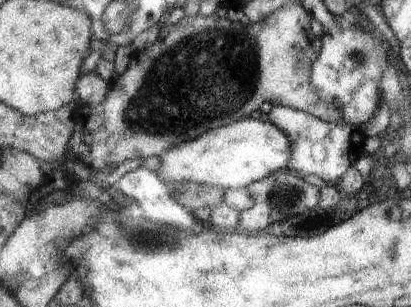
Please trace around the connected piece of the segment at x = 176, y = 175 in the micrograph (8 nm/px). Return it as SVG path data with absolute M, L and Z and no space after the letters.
M254 116L213 129L167 149L159 158L158 175L171 192L188 183L215 185L228 191L251 185L270 172L285 168L290 154L288 137L271 122L263 122Z

